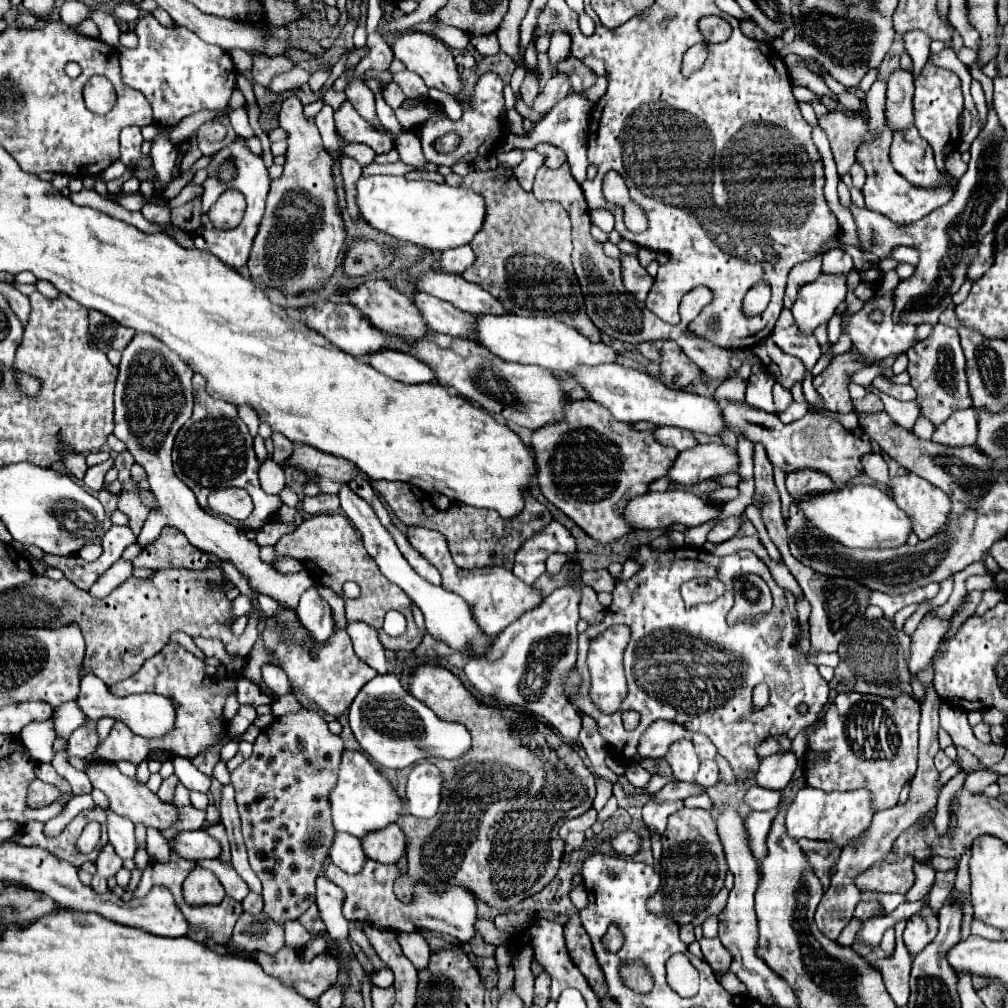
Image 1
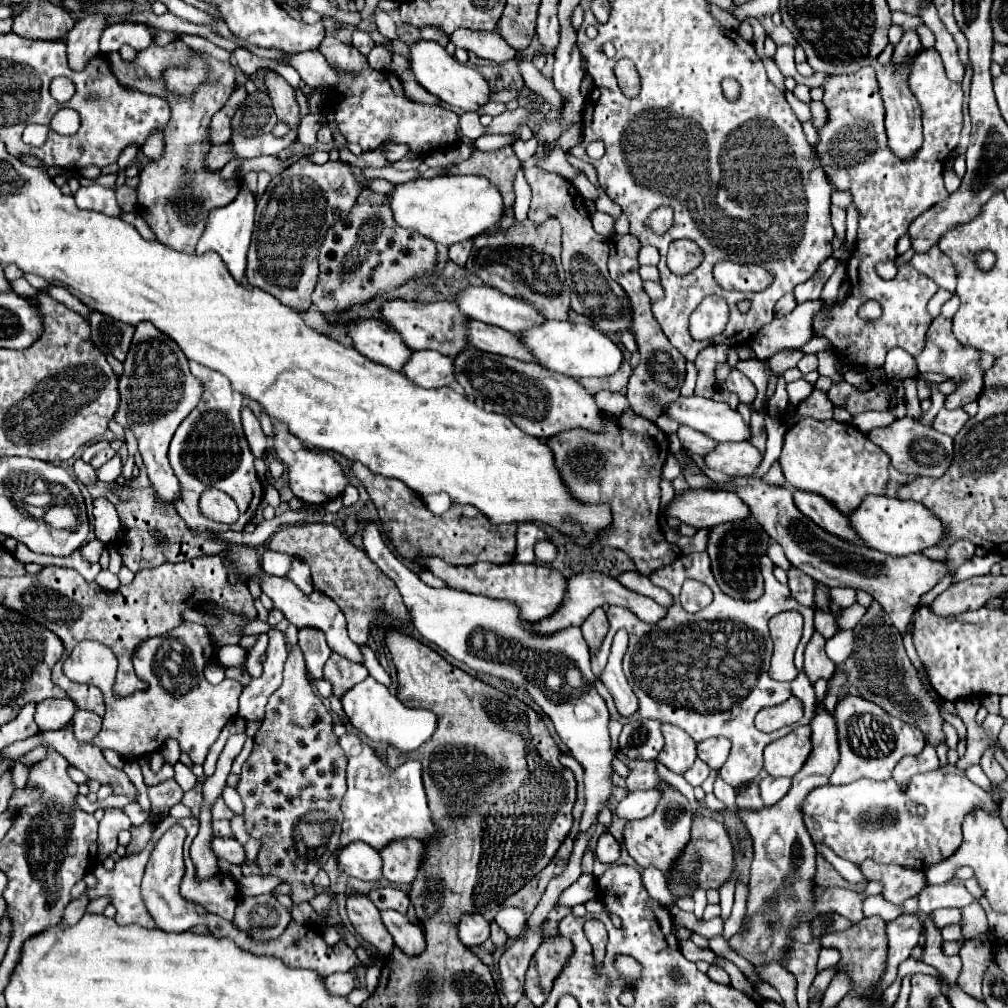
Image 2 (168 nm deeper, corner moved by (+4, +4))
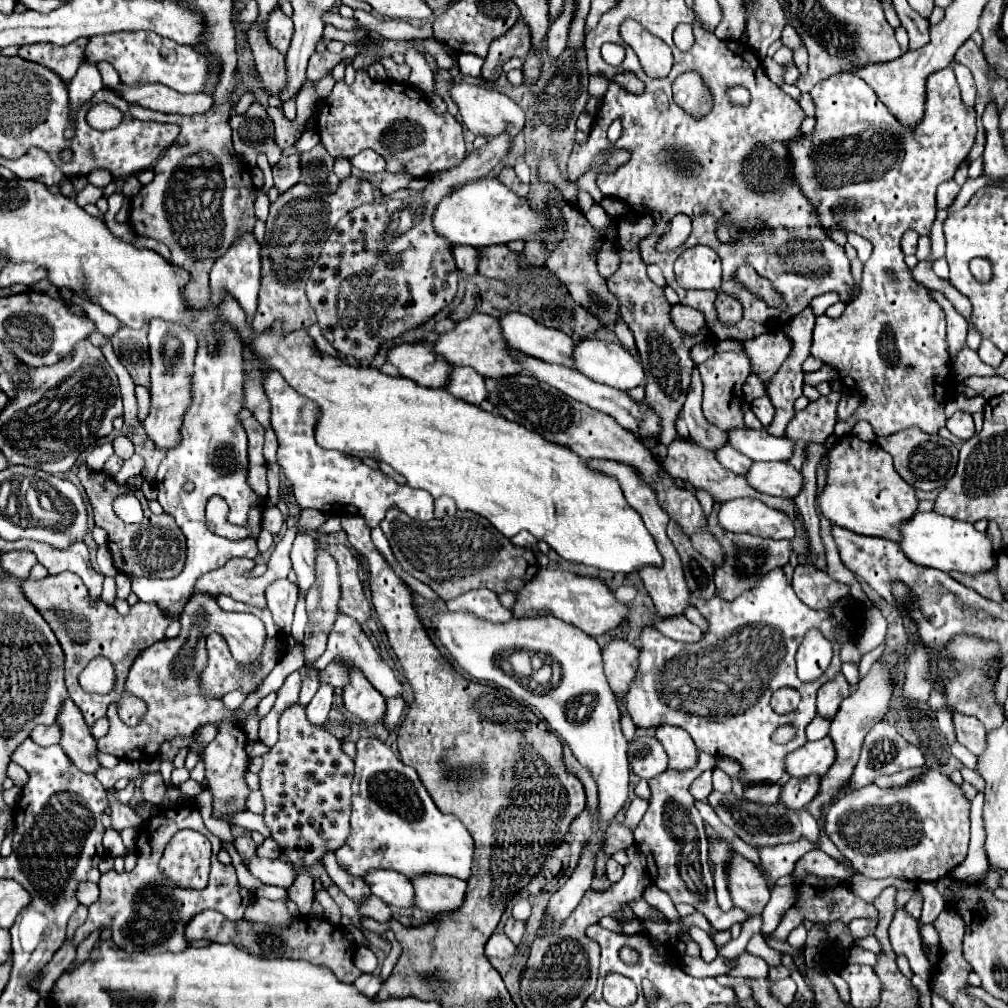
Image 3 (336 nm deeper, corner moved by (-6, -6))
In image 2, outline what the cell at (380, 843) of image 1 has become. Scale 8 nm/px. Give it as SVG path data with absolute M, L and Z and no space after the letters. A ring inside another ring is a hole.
M401 838L397 842L389 842L389 846L379 854L383 860L383 876L387 880L411 884L423 858L423 844L415 838Z

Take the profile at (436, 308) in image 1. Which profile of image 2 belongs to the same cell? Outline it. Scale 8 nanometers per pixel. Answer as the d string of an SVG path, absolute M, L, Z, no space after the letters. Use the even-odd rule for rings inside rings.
M473 318L467 320L467 338L469 346L477 350L485 350L491 354L503 354L511 358L519 358L525 362L533 362L535 358L531 356L529 350L525 350L515 334L509 334L507 330L501 330L497 326L489 326L485 322L477 322Z

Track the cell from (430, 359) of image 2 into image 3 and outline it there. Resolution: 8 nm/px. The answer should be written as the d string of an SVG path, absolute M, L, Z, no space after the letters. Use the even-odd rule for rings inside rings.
M455 366L449 378L449 384L445 386L455 398L461 398L471 404L481 404L487 400L487 388L485 388L485 378L479 376L473 368L459 368Z

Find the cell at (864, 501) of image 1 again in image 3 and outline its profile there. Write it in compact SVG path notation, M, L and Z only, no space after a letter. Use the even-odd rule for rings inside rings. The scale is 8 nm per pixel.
M917 512L909 522L901 526L903 540L899 542L901 550L915 564L935 568L941 572L963 572L963 574L981 574L995 570L995 548L987 532L977 532L973 524L961 522L937 512Z

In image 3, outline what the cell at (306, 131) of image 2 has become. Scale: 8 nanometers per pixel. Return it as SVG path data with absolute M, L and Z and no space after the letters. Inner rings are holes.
M299 156L281 158L273 166L273 180L275 180L273 186L279 190L279 194L283 194L291 186L295 186L299 182L299 178L301 178L301 174L299 174Z

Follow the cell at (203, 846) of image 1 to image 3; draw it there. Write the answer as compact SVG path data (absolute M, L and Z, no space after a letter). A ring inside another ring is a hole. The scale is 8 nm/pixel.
M255 856L253 860L247 862L249 864L249 872L253 876L257 876L261 882L265 884L273 884L273 886L281 886L281 888L291 888L291 884L295 882L295 866L287 860L269 860L269 858L259 858Z

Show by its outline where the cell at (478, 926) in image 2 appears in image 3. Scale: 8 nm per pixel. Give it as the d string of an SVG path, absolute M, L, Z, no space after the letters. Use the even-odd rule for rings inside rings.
M495 932L491 938L489 938L489 942L487 942L487 946L485 946L485 956L491 960L491 958L509 958L509 956L513 956L517 952L517 946L505 936L505 934L501 934L501 932Z

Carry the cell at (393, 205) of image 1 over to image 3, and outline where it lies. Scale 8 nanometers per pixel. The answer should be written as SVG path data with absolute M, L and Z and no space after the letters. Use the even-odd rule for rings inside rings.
M481 178L461 188L455 188L447 198L443 198L433 216L435 230L445 236L451 244L491 246L507 244L513 240L521 242L547 242L549 234L557 230L559 218L549 212L549 208L535 208L527 198L517 196L497 178Z

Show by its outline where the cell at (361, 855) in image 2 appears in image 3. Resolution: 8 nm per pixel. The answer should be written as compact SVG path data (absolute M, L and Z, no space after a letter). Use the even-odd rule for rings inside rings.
M375 870L365 876L371 892L379 896L385 904L397 908L411 908L413 906L413 882L407 876L401 876L393 870Z

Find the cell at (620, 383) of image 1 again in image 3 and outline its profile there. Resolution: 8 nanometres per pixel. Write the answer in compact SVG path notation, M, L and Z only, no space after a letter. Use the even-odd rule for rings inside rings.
M739 428L729 432L729 444L757 462L787 462L793 456L791 440L771 436L767 430Z

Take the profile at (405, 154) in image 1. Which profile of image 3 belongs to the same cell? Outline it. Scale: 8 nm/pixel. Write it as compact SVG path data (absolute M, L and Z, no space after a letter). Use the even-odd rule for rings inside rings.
M371 150L359 152L349 162L351 162L351 166L355 166L355 168L359 168L363 172L369 172L369 174L375 174L375 172L383 172L385 170L385 160L381 156L377 156L375 152L371 152Z

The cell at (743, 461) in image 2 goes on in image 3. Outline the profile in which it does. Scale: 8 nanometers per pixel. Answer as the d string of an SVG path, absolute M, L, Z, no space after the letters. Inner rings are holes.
M755 462L747 480L759 492L791 498L803 490L803 474L787 462Z

